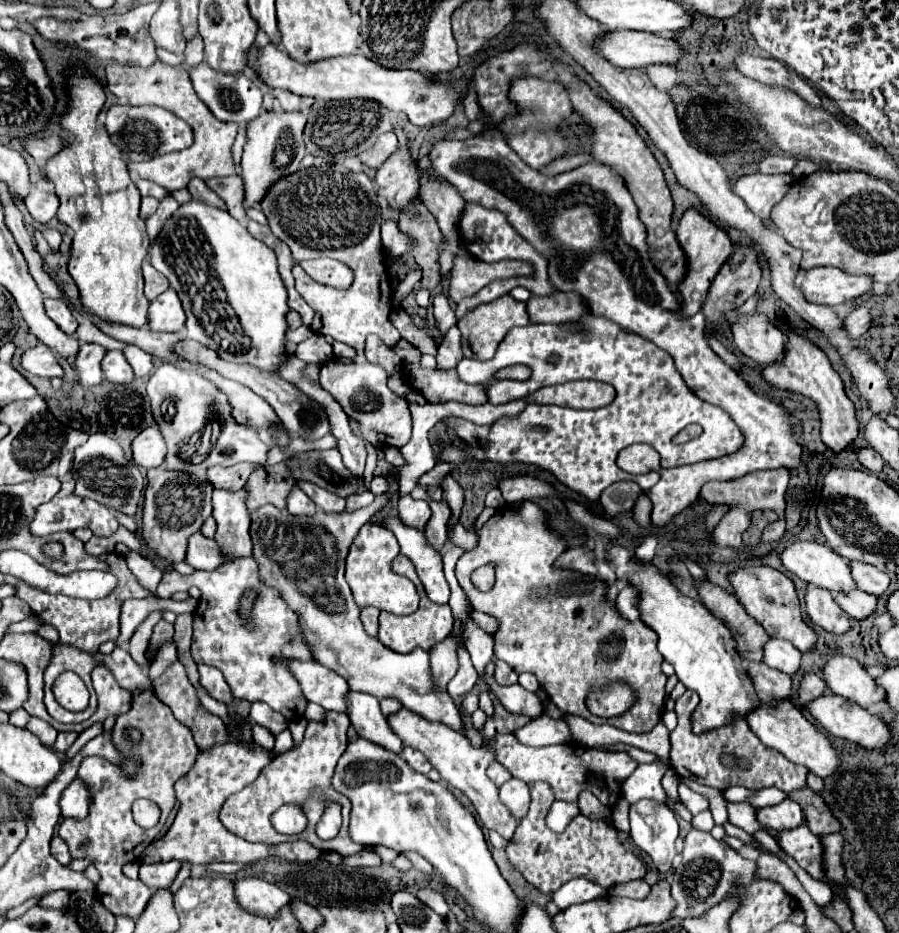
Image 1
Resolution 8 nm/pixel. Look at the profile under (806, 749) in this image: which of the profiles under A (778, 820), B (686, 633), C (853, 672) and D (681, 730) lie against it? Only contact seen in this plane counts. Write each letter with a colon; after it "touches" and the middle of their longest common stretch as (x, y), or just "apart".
A: apart
B: touches (754, 710)
C: apart
D: touches (774, 748)

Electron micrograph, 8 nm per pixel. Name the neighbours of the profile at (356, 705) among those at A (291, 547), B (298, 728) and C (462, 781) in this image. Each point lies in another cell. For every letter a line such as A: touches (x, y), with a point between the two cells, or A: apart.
A: touches (367, 693)
B: apart
C: touches (394, 731)

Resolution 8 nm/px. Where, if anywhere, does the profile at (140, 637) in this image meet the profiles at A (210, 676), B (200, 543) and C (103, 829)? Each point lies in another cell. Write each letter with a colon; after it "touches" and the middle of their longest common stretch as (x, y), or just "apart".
A: apart
B: apart
C: touches (133, 659)

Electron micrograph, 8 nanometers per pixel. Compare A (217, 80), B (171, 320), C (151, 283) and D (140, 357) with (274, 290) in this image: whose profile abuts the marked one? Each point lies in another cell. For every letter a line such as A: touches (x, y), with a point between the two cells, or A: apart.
A: apart
B: touches (181, 305)
C: touches (159, 272)
D: apart

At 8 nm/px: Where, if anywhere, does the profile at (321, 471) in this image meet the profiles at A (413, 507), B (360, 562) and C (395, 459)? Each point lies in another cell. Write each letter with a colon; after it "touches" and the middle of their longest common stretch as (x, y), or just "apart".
A: apart
B: apart
C: apart

